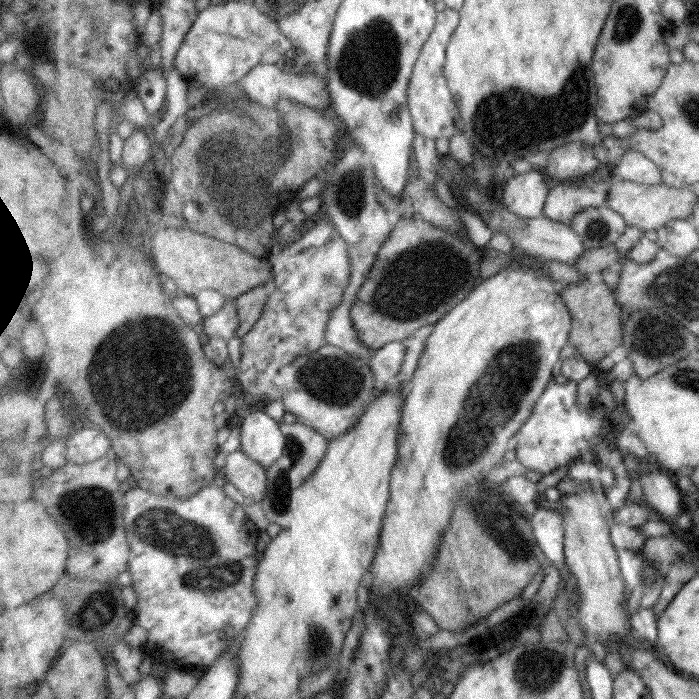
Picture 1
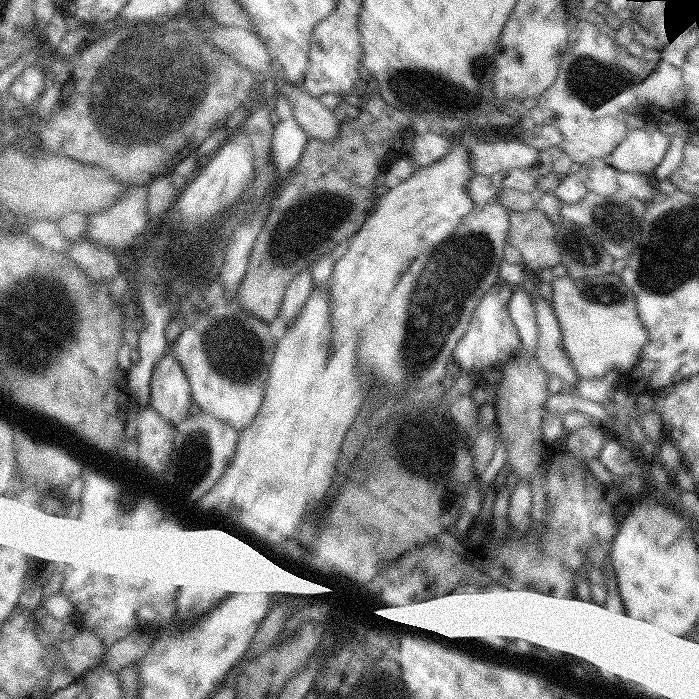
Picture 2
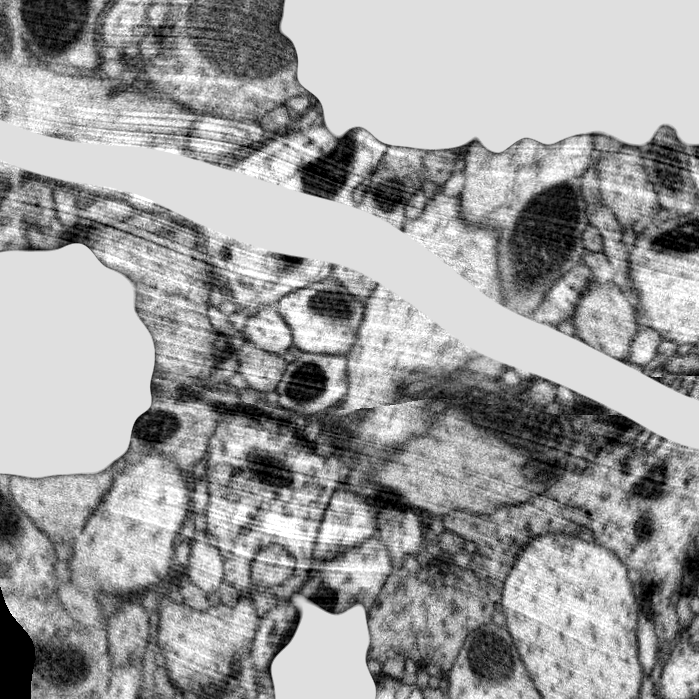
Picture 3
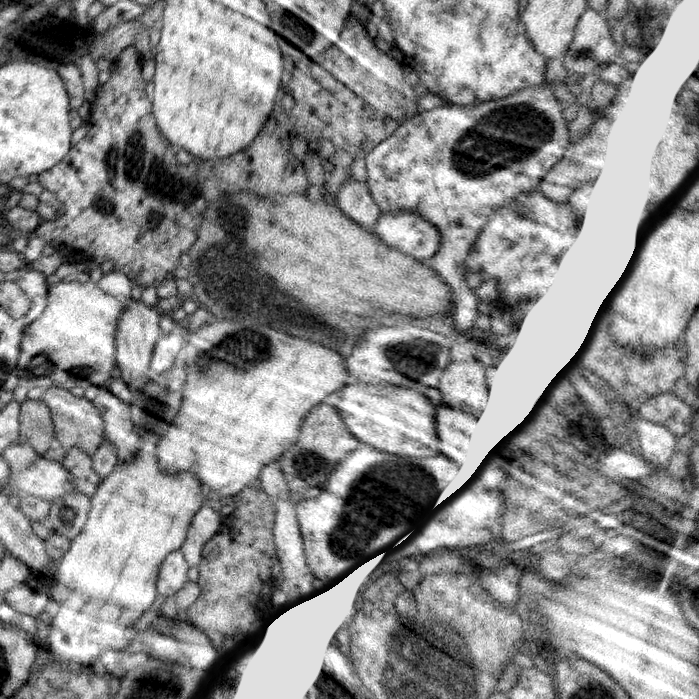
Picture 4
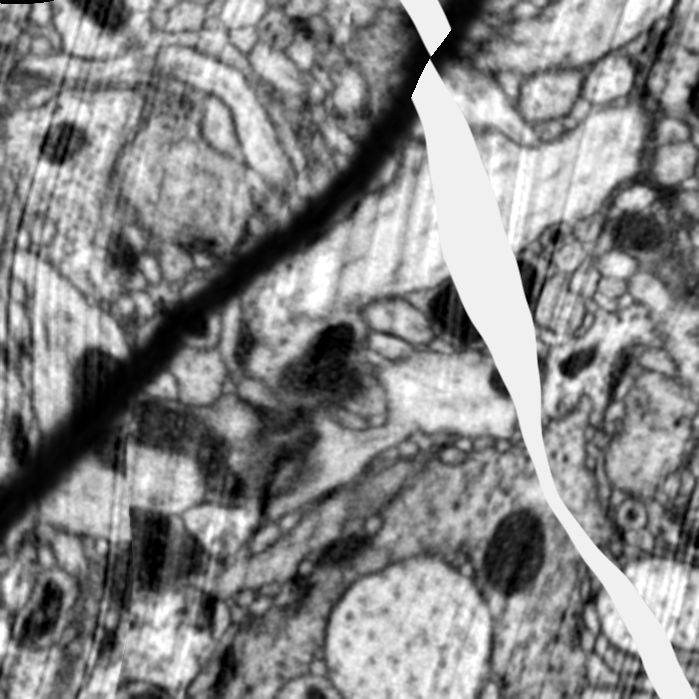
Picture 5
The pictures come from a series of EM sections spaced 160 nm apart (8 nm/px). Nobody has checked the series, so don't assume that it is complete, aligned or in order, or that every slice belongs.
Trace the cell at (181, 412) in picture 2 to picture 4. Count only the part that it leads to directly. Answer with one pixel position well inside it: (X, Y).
(461, 437)

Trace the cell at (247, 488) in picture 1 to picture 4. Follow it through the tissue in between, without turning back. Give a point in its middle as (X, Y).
(462, 386)

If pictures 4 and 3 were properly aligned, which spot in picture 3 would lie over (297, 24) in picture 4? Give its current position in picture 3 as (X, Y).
(491, 651)

